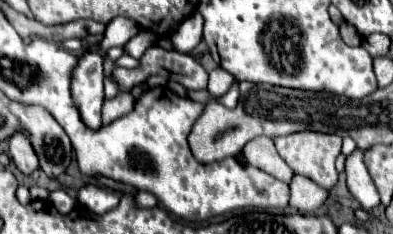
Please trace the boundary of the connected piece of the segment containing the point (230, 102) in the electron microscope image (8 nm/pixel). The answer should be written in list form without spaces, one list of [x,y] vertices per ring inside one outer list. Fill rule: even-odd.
[[[235,79],[234,86],[232,86],[232,88],[222,96],[222,98],[218,98],[220,104],[224,104],[224,106],[228,106],[228,108],[234,108],[234,106],[236,106],[236,102],[240,100],[238,83],[238,80]]]

